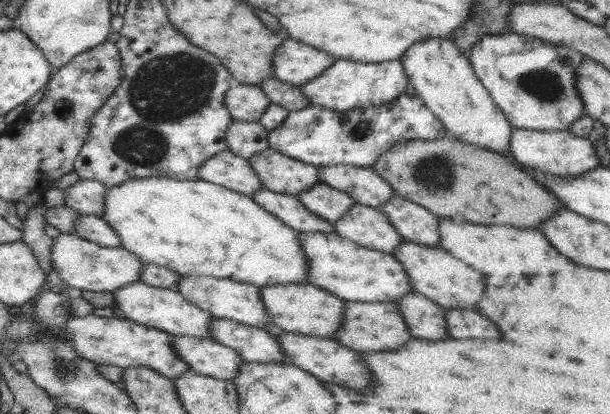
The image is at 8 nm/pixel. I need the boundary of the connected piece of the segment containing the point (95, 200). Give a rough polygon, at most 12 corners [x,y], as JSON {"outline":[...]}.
{"outline":[[80,178],[64,189],[64,206],[105,217],[108,189]]}

